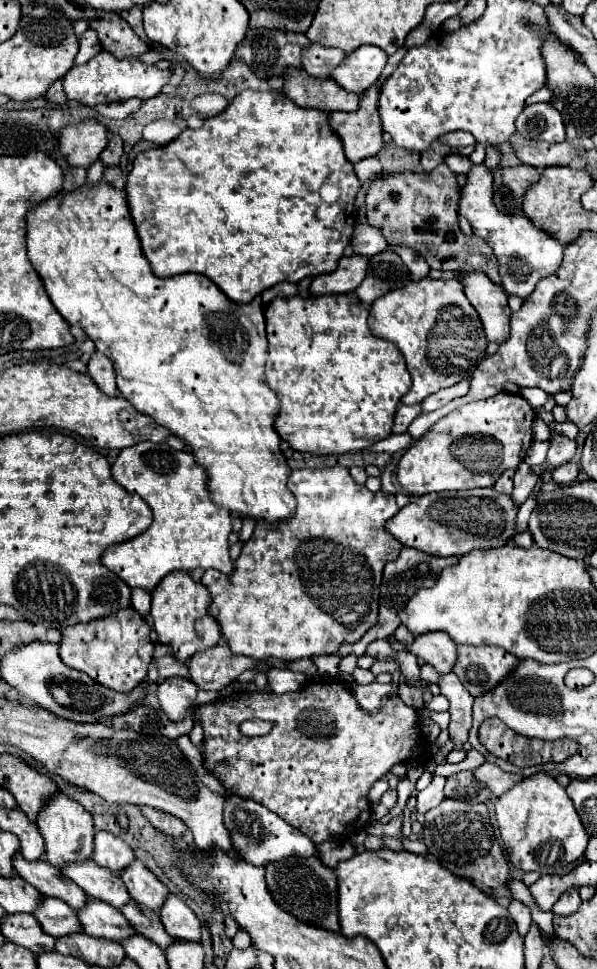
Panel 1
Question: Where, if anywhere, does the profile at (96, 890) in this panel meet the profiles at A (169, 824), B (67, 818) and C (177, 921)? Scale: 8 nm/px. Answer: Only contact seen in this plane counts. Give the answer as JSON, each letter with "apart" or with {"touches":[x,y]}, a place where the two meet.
{"A":"apart","B":{"touches":[74,862]},"C":"apart"}

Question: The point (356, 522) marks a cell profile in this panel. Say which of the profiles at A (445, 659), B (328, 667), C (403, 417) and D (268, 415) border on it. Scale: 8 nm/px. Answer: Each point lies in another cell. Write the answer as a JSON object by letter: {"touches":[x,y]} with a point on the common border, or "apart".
{"A":"apart","B":{"touches":[325,655]},"C":"apart","D":{"touches":[295,509]}}

